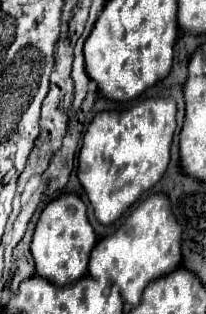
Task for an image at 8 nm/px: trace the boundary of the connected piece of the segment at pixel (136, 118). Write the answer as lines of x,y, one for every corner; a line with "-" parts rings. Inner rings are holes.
146,99
124,113
96,113
82,139
78,179
102,225
114,223
122,213
164,175
170,161
170,143
176,129
176,101

